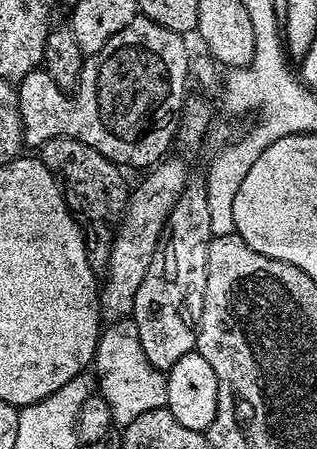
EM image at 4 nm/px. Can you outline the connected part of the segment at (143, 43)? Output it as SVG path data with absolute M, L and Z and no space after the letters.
M139 16L111 36L108 44L100 48L100 52L89 55L83 61L80 80L72 96L67 96L58 89L56 80L48 76L46 69L33 70L20 79L16 86L23 143L27 147L41 148L53 138L71 138L88 144L88 148L100 152L100 156L114 162L119 168L155 167L171 153L170 145L175 145L178 120L188 98L186 82L188 83L192 54L186 51L186 42L183 35Z

